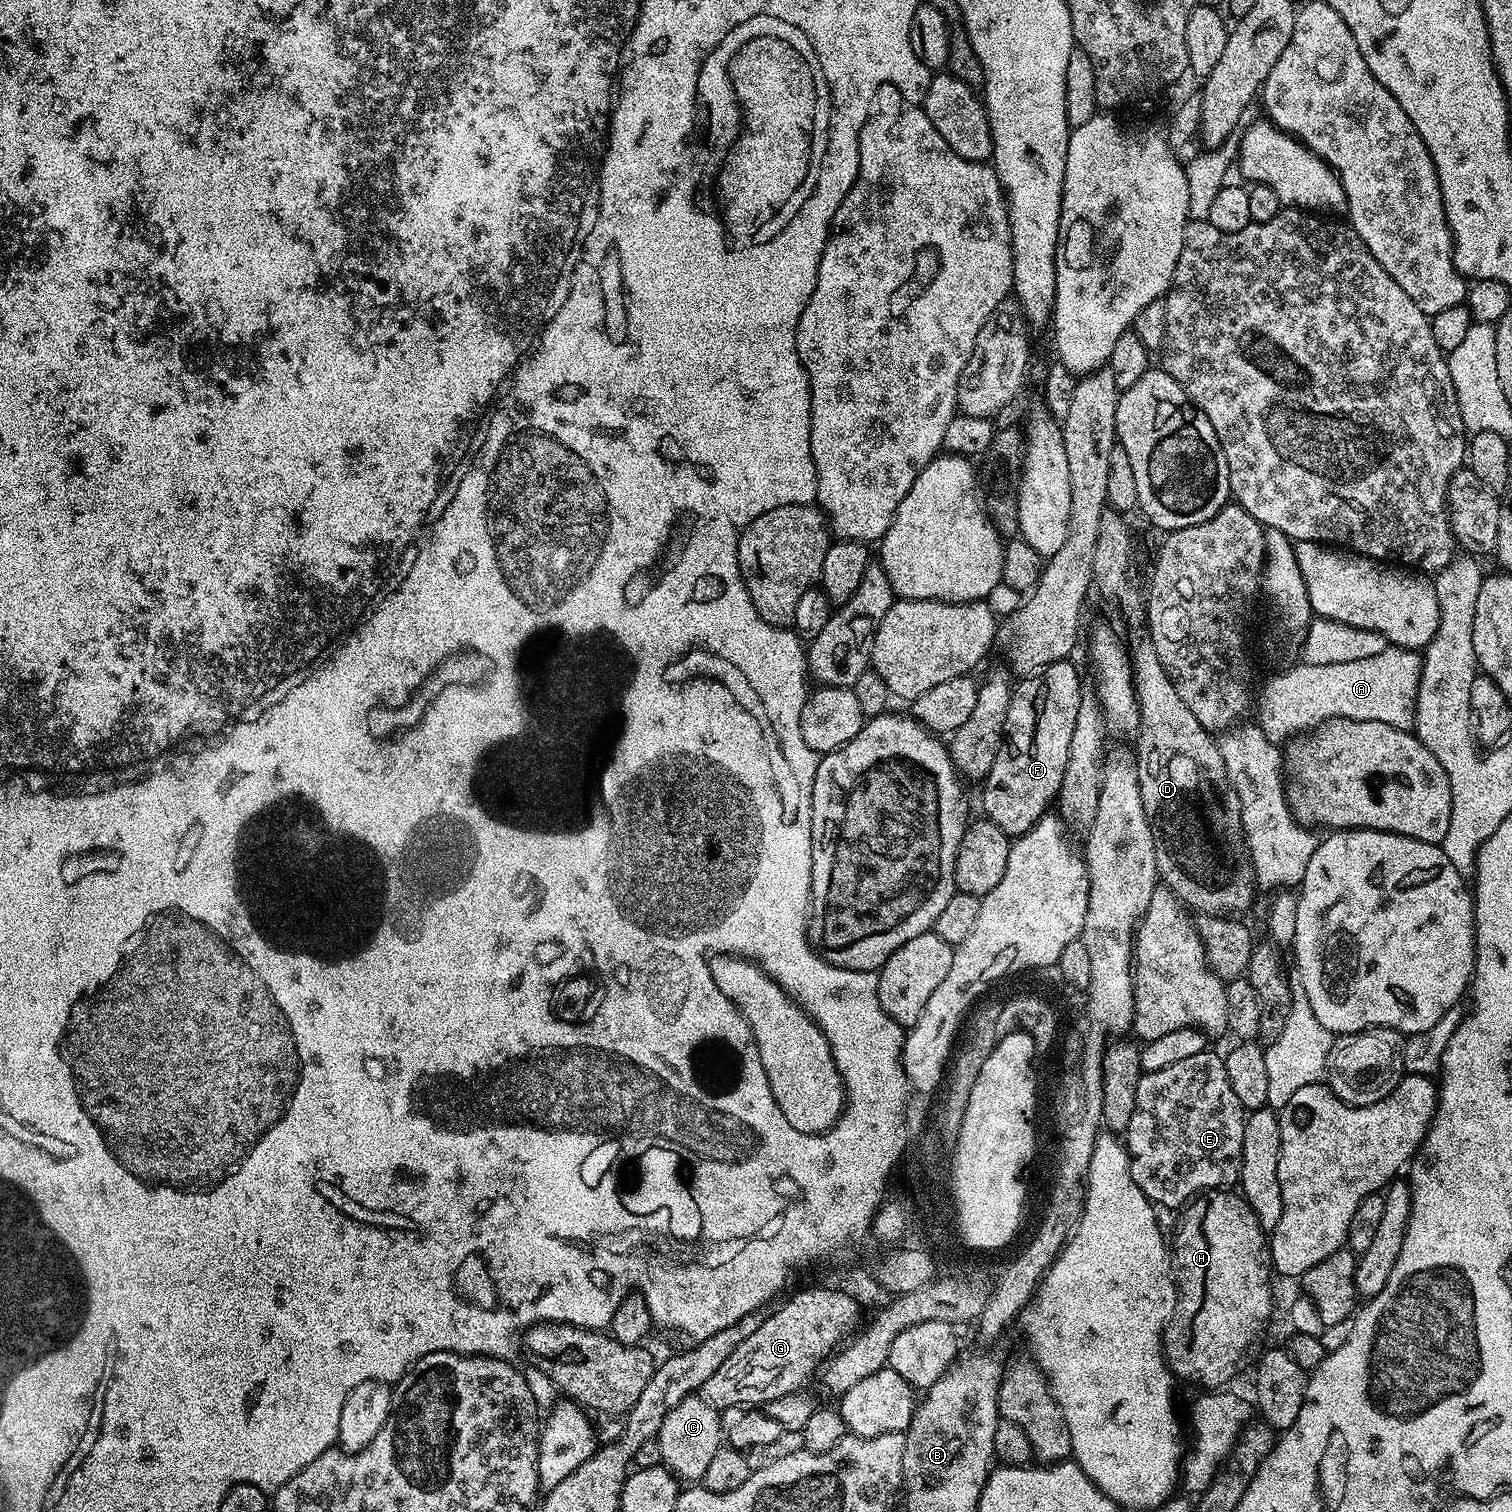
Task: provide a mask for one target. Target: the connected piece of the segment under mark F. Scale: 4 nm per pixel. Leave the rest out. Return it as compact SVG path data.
M1071 659L1059 660L1034 676L1023 677L1015 685L1010 710L1006 714L1004 744L990 774L982 782L984 788L983 815L994 822L1010 838L1026 834L1053 807L1060 795L1062 774L1070 754L1070 738L1074 735L1074 722L1078 718L1078 702L1082 695L1080 676Z

